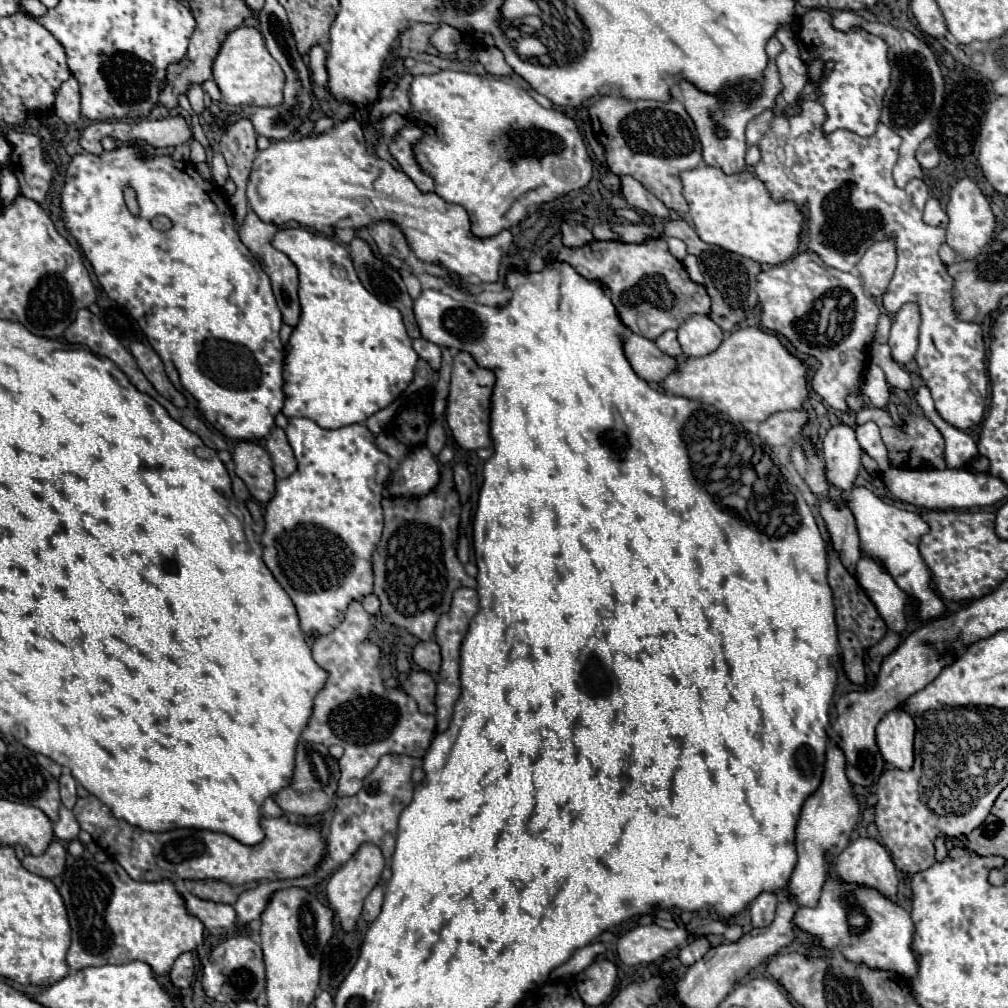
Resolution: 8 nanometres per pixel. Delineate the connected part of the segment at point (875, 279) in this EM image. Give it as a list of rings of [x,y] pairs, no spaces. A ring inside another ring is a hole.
[[[893,236],[867,248],[865,256],[857,264],[857,272],[863,280],[865,290],[871,296],[881,296],[885,292],[889,280],[893,278],[895,262],[897,262],[897,252],[893,244]]]

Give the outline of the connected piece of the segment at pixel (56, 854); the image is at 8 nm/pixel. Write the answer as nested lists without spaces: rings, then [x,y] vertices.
[[[53,840],[53,842],[49,844],[49,848],[47,848],[45,854],[41,854],[41,856],[31,856],[31,854],[27,854],[27,856],[23,858],[23,866],[25,866],[29,872],[37,874],[37,876],[55,878],[55,876],[59,876],[59,874],[63,872],[63,868],[65,868],[65,856],[67,856],[65,848],[63,848],[57,840]]]

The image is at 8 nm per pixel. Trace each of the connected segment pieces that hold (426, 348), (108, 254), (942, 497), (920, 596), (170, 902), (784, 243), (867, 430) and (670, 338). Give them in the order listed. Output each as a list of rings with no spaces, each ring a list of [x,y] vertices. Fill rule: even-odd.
[[[419,338],[419,340],[413,340],[413,348],[415,348],[415,352],[421,358],[425,358],[429,362],[429,366],[433,370],[439,370],[439,364],[441,364],[441,348],[437,344],[433,344],[433,342],[425,340],[425,338]]]
[[[123,144],[117,146],[115,150],[103,150],[101,156],[93,156],[89,152],[81,152],[75,154],[67,166],[67,180],[65,186],[61,190],[61,218],[65,222],[67,232],[77,240],[77,244],[81,246],[83,254],[87,256],[87,260],[91,262],[103,290],[107,292],[107,296],[111,300],[115,300],[117,304],[125,306],[129,310],[129,314],[139,322],[141,330],[155,340],[161,340],[169,346],[169,350],[173,352],[173,364],[177,366],[179,378],[183,388],[197,400],[199,410],[205,414],[205,418],[227,438],[235,438],[235,440],[259,440],[265,438],[273,424],[275,424],[275,416],[277,412],[281,412],[283,408],[283,378],[281,378],[281,370],[283,370],[283,344],[279,340],[279,328],[281,328],[281,312],[277,308],[275,296],[271,292],[271,284],[269,284],[269,276],[263,272],[261,264],[257,264],[257,308],[253,308],[253,254],[249,252],[249,248],[245,248],[245,244],[239,240],[239,234],[235,230],[235,224],[229,224],[229,220],[225,220],[225,216],[221,216],[221,208],[211,200],[211,196],[207,194],[207,190],[201,184],[201,176],[193,172],[189,172],[185,168],[183,162],[175,162],[171,156],[153,156],[149,160],[143,160],[141,154],[141,146],[131,146],[131,144]],[[131,186],[137,194],[137,202],[139,202],[139,216],[133,216],[127,206],[125,206],[125,198],[123,198],[123,190]],[[157,214],[167,216],[173,226],[167,232],[159,232],[151,226],[151,218],[155,218]]]
[[[895,468],[885,472],[885,484],[893,496],[901,502],[929,510],[953,510],[953,508],[975,508],[991,506],[1005,498],[1005,482],[989,472],[965,472],[965,468]]]
[[[855,486],[849,494],[845,494],[845,498],[849,500],[849,506],[857,520],[861,550],[871,558],[881,560],[881,564],[895,578],[897,586],[919,600],[919,616],[923,620],[939,618],[945,612],[945,606],[931,588],[931,572],[925,566],[919,554],[919,548],[917,548],[919,538],[929,530],[923,518],[913,510],[901,510],[893,504],[885,504],[883,500],[879,500],[873,492],[869,492],[863,486]]]
[[[75,860],[63,876],[61,896],[65,900],[71,924],[71,948],[67,952],[67,964],[73,972],[91,966],[105,966],[111,962],[125,964],[141,960],[147,962],[155,974],[167,974],[181,952],[195,950],[203,942],[205,926],[185,908],[185,898],[177,892],[173,880],[137,882],[115,860]]]
[[[699,164],[695,170],[683,172],[681,182],[683,196],[689,202],[689,216],[701,240],[771,266],[789,260],[797,252],[805,214],[793,200],[773,200],[753,172],[725,176],[721,168]]]
[[[865,422],[861,426],[857,426],[857,440],[861,444],[861,448],[877,460],[879,470],[885,472],[889,468],[889,452],[885,448],[885,442],[881,438],[881,432],[877,428],[877,424],[873,422]]]
[[[669,330],[669,332],[665,332],[665,334],[661,334],[657,340],[655,340],[655,344],[665,352],[665,354],[669,354],[669,356],[681,356],[683,354],[683,350],[681,350],[681,344],[677,342],[677,332],[675,330]]]

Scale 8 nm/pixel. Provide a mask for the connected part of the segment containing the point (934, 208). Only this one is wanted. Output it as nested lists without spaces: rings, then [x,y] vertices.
[[[929,198],[925,204],[925,212],[923,212],[923,220],[929,226],[947,226],[947,214],[941,210],[939,202],[935,198]]]

